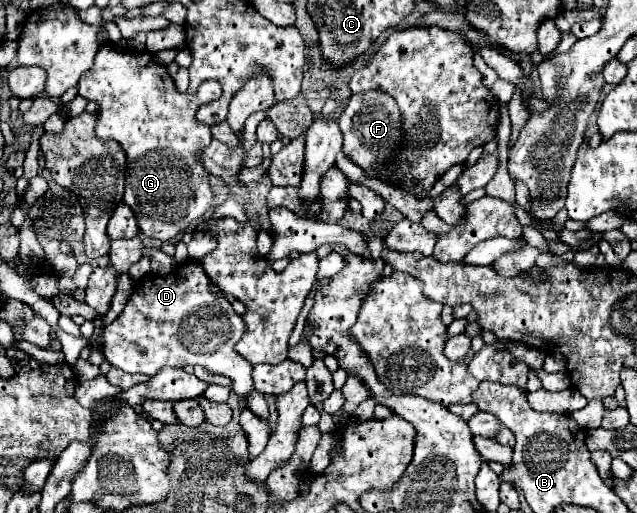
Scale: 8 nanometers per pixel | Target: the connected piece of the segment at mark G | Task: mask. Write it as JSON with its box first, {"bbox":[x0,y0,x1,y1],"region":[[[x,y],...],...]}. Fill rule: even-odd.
{"bbox":[77,44,222,242],"region":[[[113,44],[99,48],[95,64],[77,82],[77,94],[99,106],[95,134],[99,140],[115,140],[127,156],[127,182],[123,202],[135,212],[139,230],[161,242],[173,240],[185,230],[193,230],[197,222],[205,220],[209,208],[213,208],[213,190],[209,186],[209,172],[197,160],[197,152],[211,144],[209,126],[197,124],[195,112],[200,105],[218,99],[222,94],[221,85],[213,79],[204,81],[196,94],[179,92],[173,78],[153,54],[145,50],[119,50]]]}

